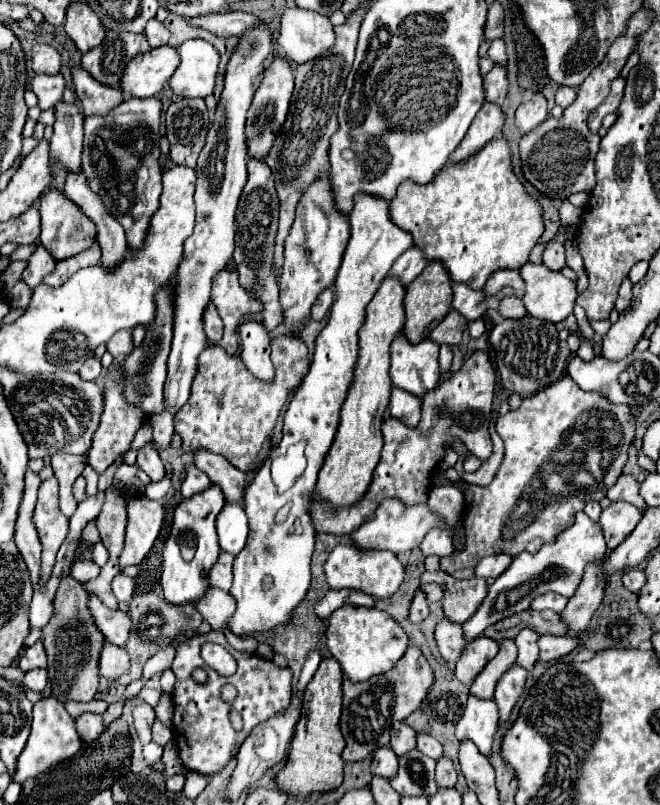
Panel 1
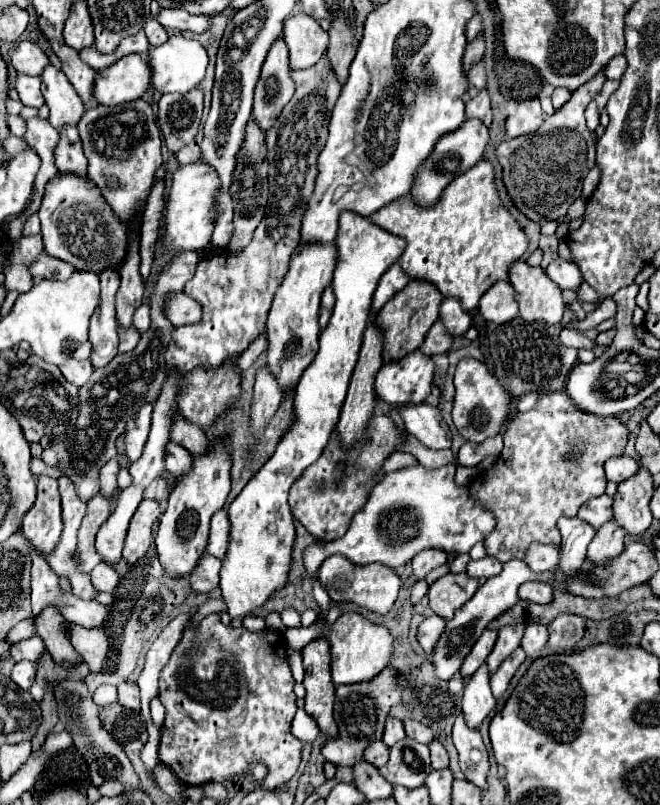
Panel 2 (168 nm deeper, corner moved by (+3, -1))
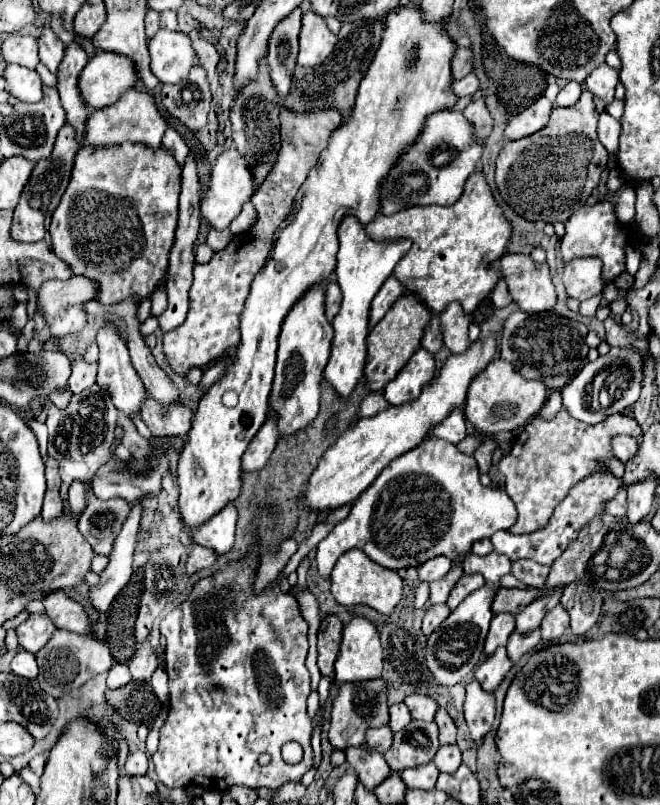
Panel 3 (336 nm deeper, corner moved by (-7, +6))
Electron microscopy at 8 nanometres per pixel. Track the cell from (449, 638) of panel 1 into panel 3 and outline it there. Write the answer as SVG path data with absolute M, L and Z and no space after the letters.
M445 603L441 605L431 605L427 607L425 615L423 615L423 633L431 635L431 631L435 631L447 617L449 617L449 607Z

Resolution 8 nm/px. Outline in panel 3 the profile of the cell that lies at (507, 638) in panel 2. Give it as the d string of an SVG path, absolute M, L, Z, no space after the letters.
M557 585L555 591L551 591L551 593L553 593L553 595L535 599L533 603L529 603L529 605L517 615L517 631L525 633L525 631L533 631L535 627L541 625L543 617L547 615L547 611L551 611L551 609L559 603L561 593L563 593L563 587Z

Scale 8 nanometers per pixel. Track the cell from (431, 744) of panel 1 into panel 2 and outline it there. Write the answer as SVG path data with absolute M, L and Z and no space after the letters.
M405 720L405 732L407 732L409 738L413 738L413 740L417 740L421 744L429 744L435 738L433 732L425 724L415 722L415 720Z

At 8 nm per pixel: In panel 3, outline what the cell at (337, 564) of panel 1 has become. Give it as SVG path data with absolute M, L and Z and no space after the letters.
M351 549L345 555L341 555L337 565L333 567L331 593L345 607L367 605L383 615L391 615L391 611L395 609L395 605L399 603L399 599L403 595L403 581L397 571L391 571L387 567L377 565L359 549Z

